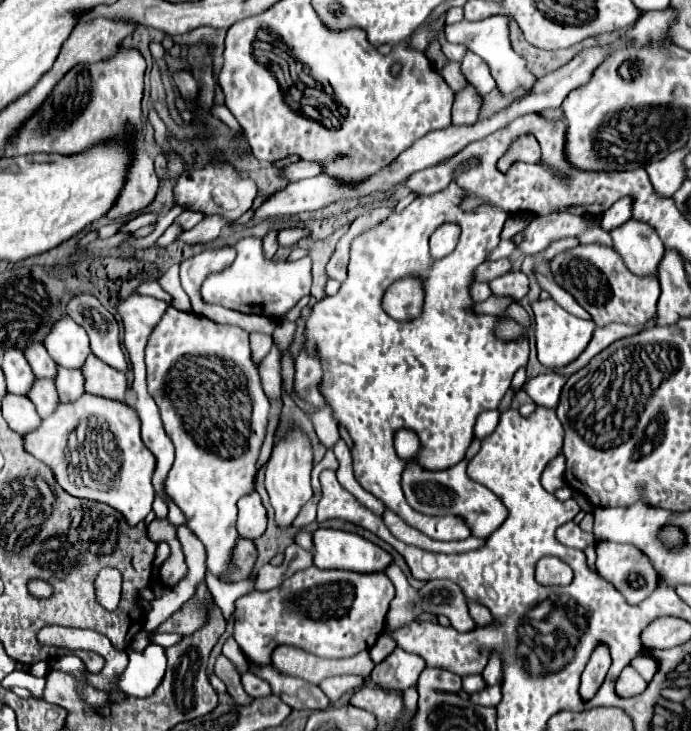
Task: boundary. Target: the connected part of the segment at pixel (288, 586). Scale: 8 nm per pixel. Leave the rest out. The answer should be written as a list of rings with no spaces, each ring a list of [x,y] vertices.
[[[310,567],[310,569],[306,569],[306,571],[298,571],[296,575],[292,575],[290,579],[286,579],[286,581],[284,581],[280,587],[276,587],[276,589],[270,589],[270,591],[252,591],[252,593],[248,593],[248,595],[238,597],[238,599],[236,599],[236,619],[234,619],[234,639],[236,639],[236,643],[240,645],[240,649],[242,649],[242,653],[246,655],[246,659],[248,659],[250,663],[258,665],[258,667],[272,663],[270,655],[272,655],[272,651],[274,651],[276,645],[292,645],[292,647],[298,647],[298,649],[302,649],[302,651],[306,651],[306,653],[312,653],[312,655],[316,655],[316,657],[326,657],[326,659],[352,657],[352,655],[356,655],[358,651],[370,649],[370,647],[376,643],[378,635],[380,635],[382,629],[384,629],[384,617],[386,617],[386,611],[388,611],[388,605],[390,605],[392,597],[394,597],[394,585],[392,585],[392,581],[390,581],[384,573],[322,571],[322,569],[318,569],[318,567]]]

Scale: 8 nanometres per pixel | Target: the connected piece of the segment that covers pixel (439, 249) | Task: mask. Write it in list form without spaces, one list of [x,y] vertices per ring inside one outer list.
[[[444,223],[442,227],[438,227],[438,231],[434,231],[434,235],[430,237],[432,259],[442,259],[442,257],[450,255],[454,251],[454,247],[458,245],[458,237],[460,237],[458,225]]]

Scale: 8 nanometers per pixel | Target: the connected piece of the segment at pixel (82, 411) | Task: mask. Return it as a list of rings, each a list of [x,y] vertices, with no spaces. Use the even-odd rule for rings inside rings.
[[[86,393],[74,403],[68,403],[68,405],[62,403],[58,411],[52,413],[48,419],[44,419],[36,431],[24,435],[24,447],[36,459],[44,461],[52,469],[58,485],[70,495],[106,503],[112,509],[120,511],[130,525],[138,525],[152,511],[152,501],[154,501],[152,475],[156,469],[156,457],[142,443],[140,421],[132,407]]]

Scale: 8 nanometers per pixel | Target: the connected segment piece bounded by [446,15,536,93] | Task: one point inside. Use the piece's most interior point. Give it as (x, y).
(488, 38)

